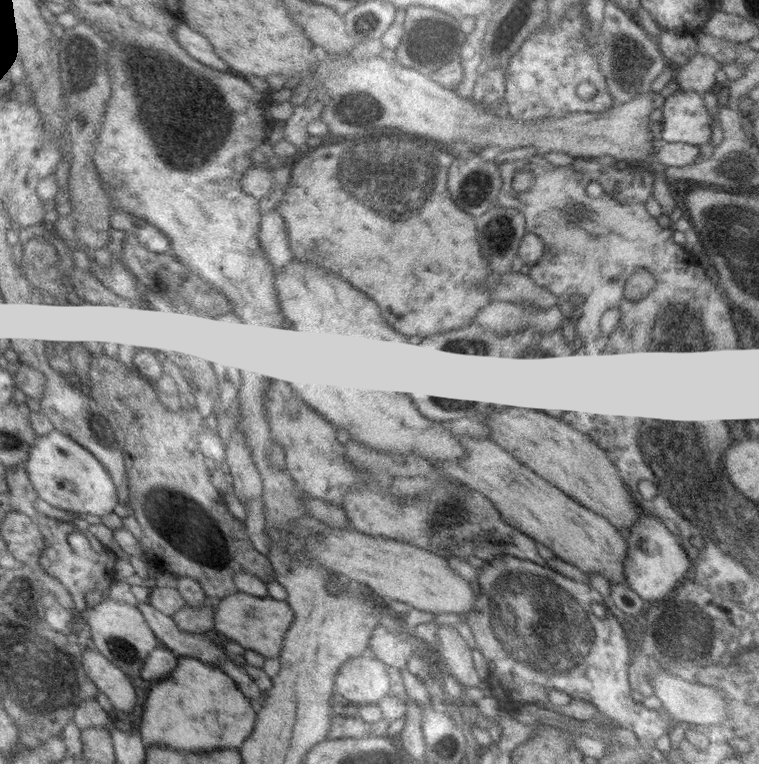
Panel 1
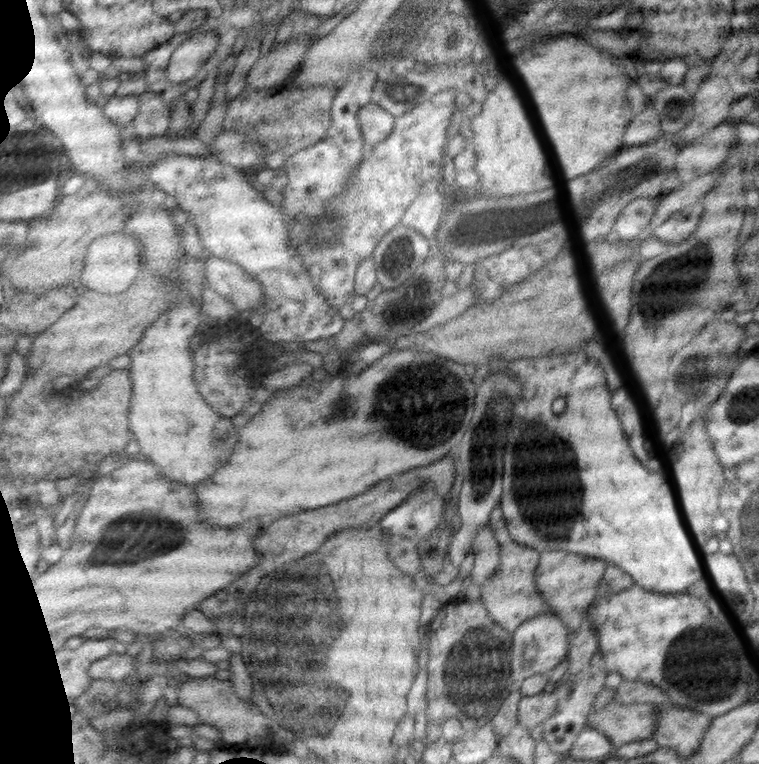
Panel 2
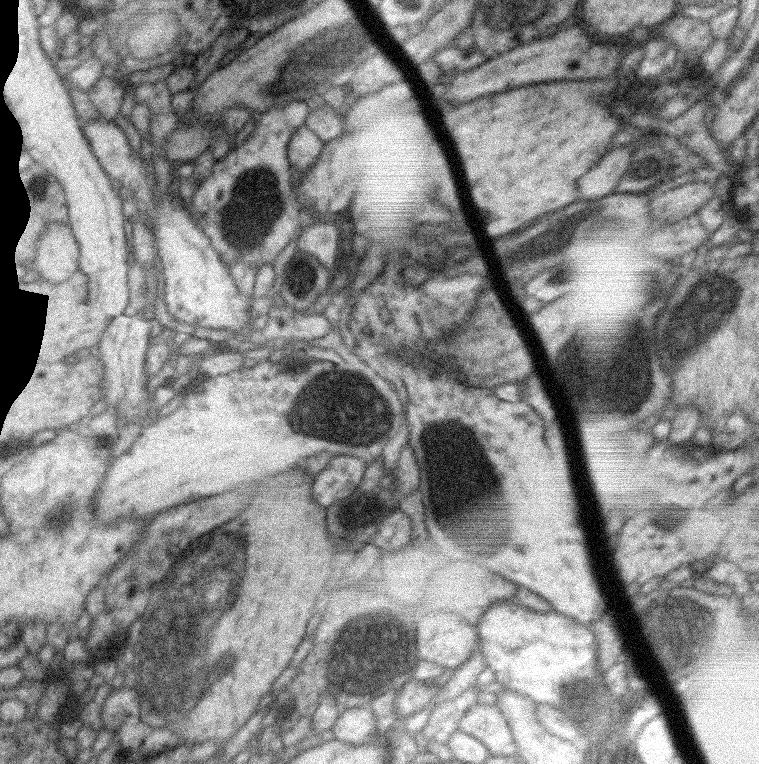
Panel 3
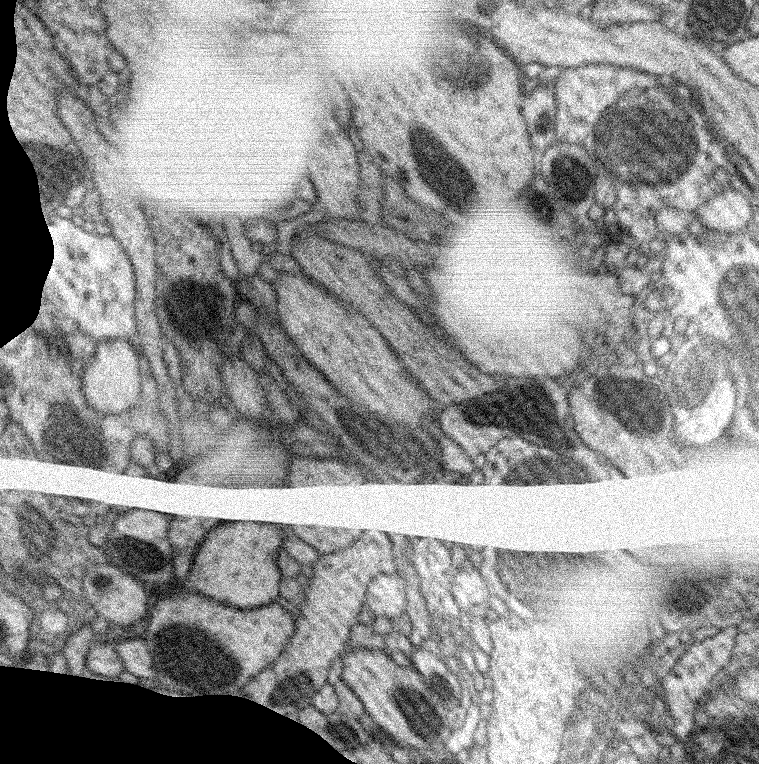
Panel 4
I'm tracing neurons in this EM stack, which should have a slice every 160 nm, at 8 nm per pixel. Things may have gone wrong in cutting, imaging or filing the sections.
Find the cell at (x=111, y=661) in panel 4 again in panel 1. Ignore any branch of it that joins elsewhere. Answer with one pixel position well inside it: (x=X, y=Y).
(x=97, y=743)

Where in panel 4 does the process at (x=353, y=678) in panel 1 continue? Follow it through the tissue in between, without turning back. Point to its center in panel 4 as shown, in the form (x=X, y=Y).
(x=386, y=595)

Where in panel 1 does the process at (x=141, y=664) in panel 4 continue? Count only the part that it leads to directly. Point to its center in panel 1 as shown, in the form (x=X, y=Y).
(x=129, y=748)

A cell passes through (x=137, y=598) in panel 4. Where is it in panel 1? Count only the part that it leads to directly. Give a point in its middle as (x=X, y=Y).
(x=112, y=682)

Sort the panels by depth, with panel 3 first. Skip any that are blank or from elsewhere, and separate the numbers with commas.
3, 2, 4, 1

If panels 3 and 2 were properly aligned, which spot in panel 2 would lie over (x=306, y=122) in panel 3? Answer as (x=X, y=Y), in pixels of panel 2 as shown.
(x=382, y=109)

